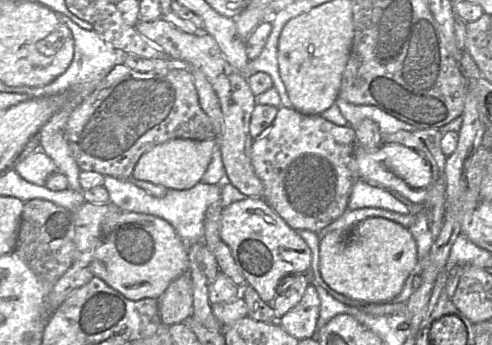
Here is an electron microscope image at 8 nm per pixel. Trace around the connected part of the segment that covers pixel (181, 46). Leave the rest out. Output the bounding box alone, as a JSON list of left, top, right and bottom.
[135,18,263,198]

